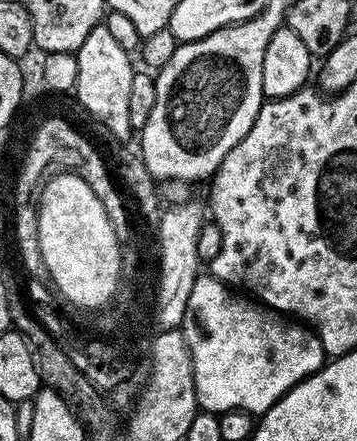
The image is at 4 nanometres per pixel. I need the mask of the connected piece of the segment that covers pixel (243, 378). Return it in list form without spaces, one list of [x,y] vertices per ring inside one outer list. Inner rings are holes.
[[[200,273],[186,302],[182,324],[184,340],[192,353],[195,369],[196,402],[205,411],[250,411],[263,413],[297,383],[308,379],[326,362],[324,346],[315,331],[303,322],[281,317],[277,312],[237,293],[210,273]]]

